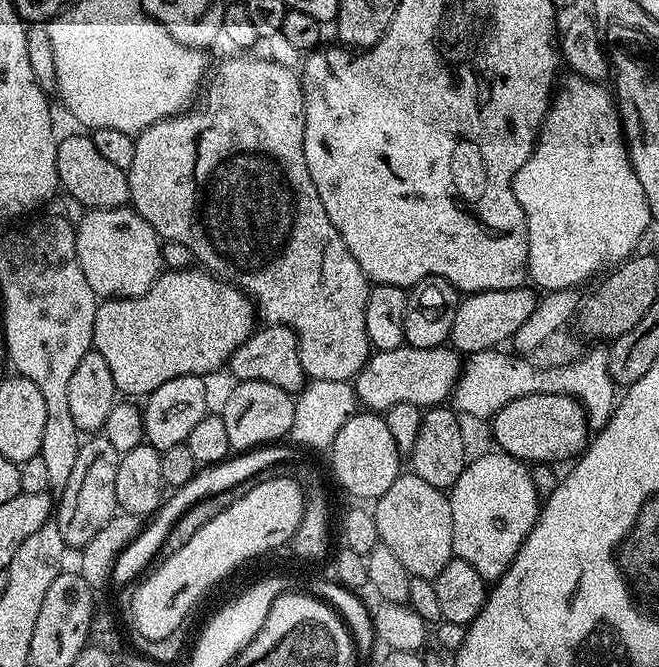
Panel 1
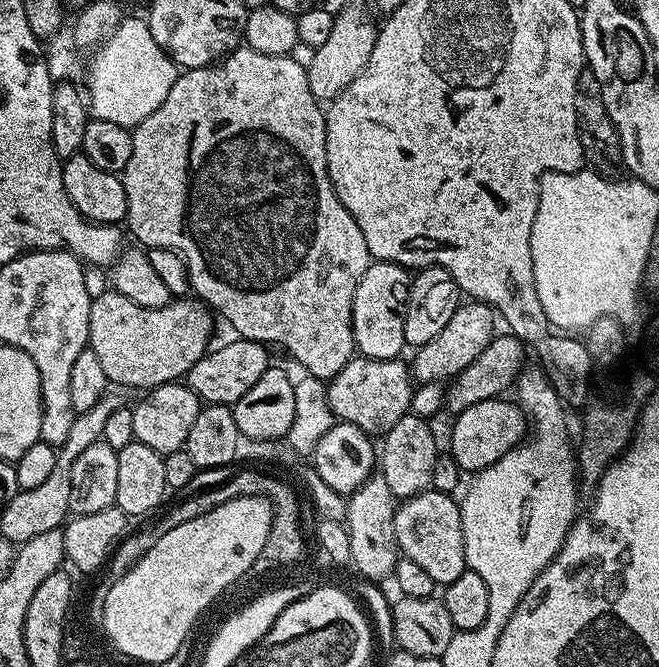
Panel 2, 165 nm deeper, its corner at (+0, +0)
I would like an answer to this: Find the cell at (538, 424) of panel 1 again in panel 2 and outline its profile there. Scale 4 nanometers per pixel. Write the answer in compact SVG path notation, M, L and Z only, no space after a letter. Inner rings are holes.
M508 398L483 400L474 402L474 406L466 406L466 410L455 413L452 424L452 448L450 455L458 465L461 473L475 474L486 466L498 462L510 449L515 448L525 439L530 424L519 403Z

